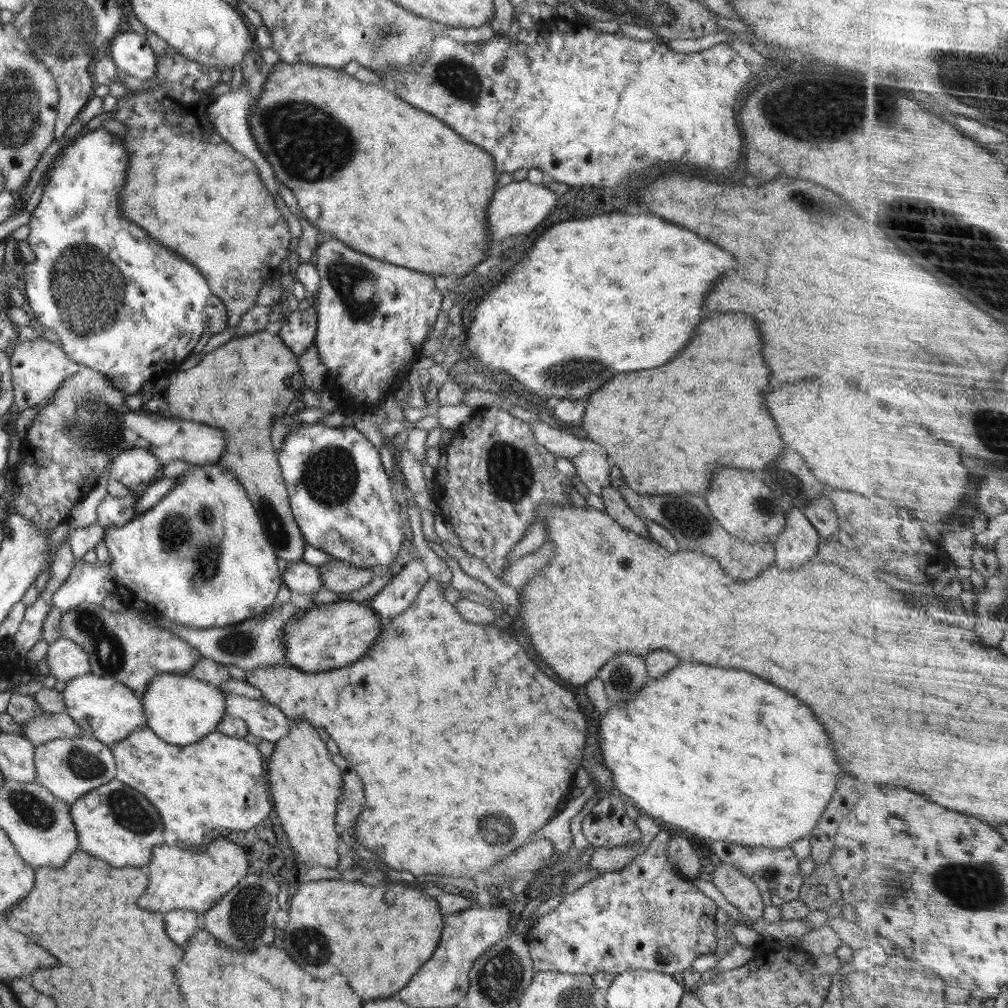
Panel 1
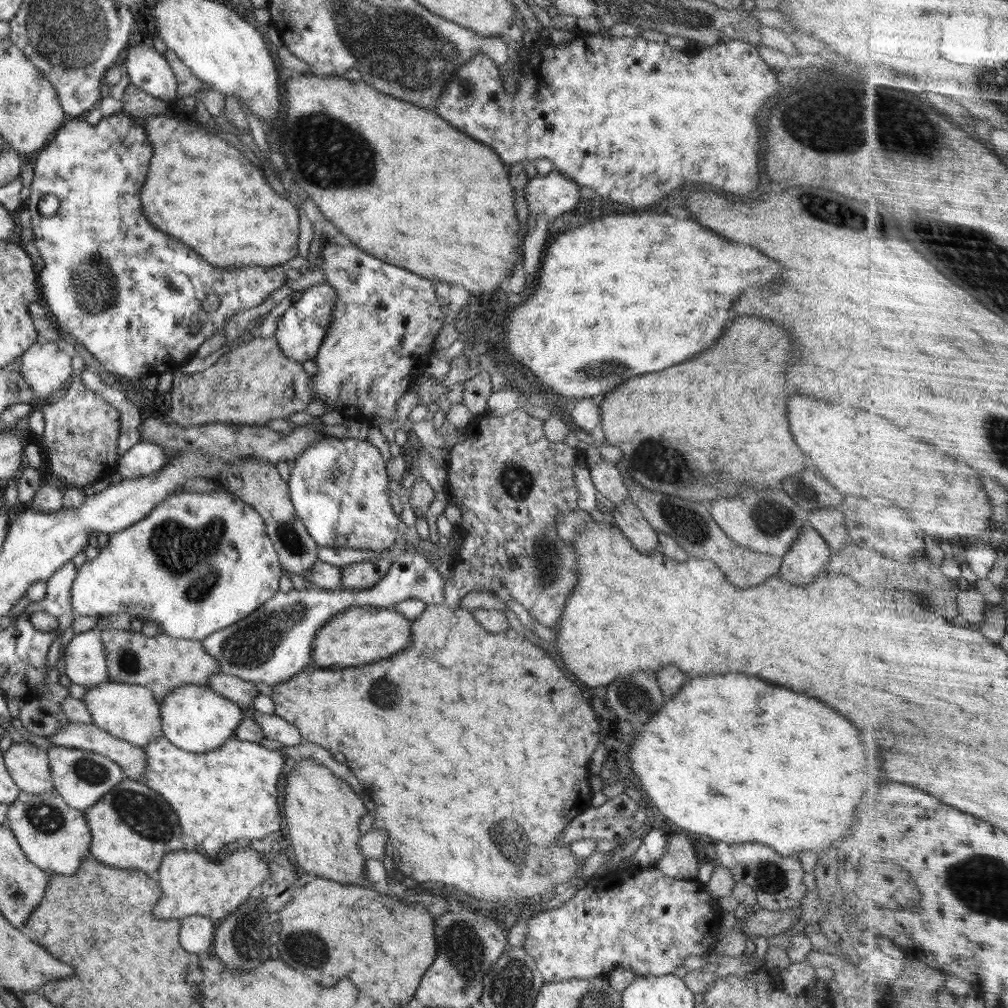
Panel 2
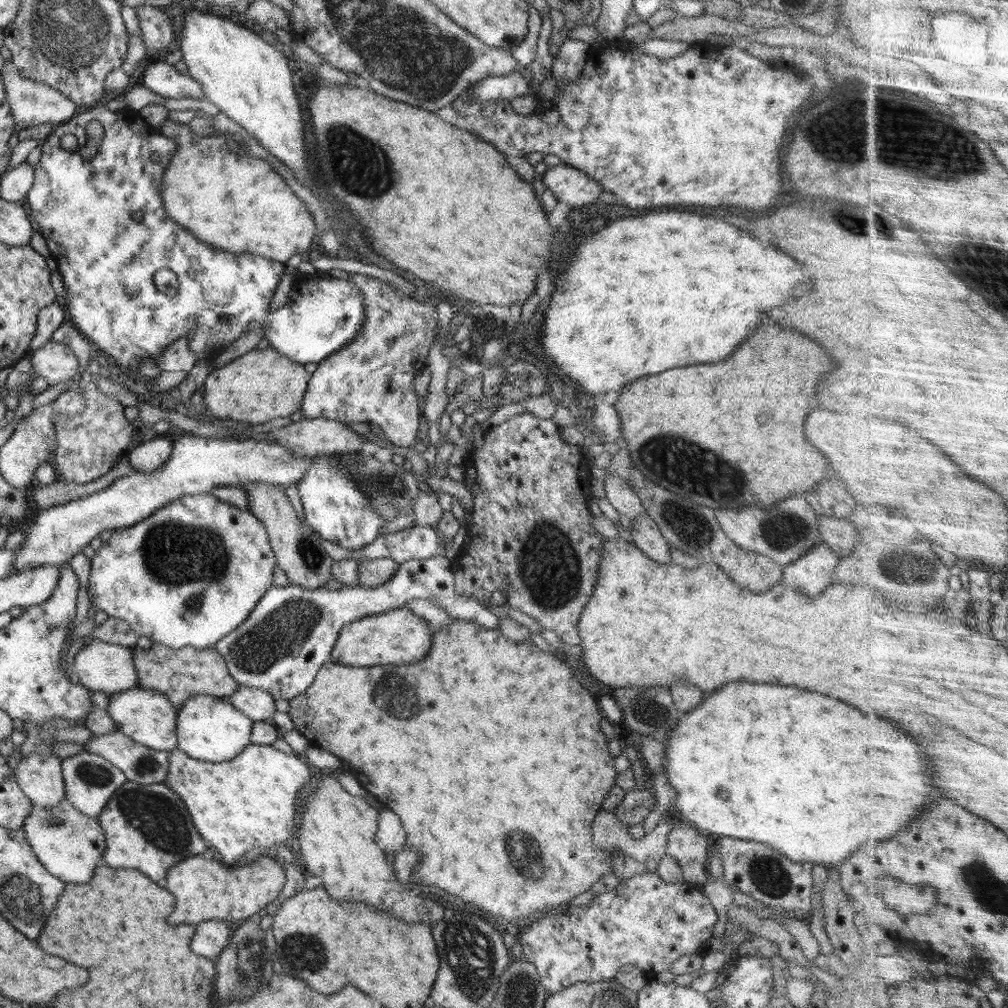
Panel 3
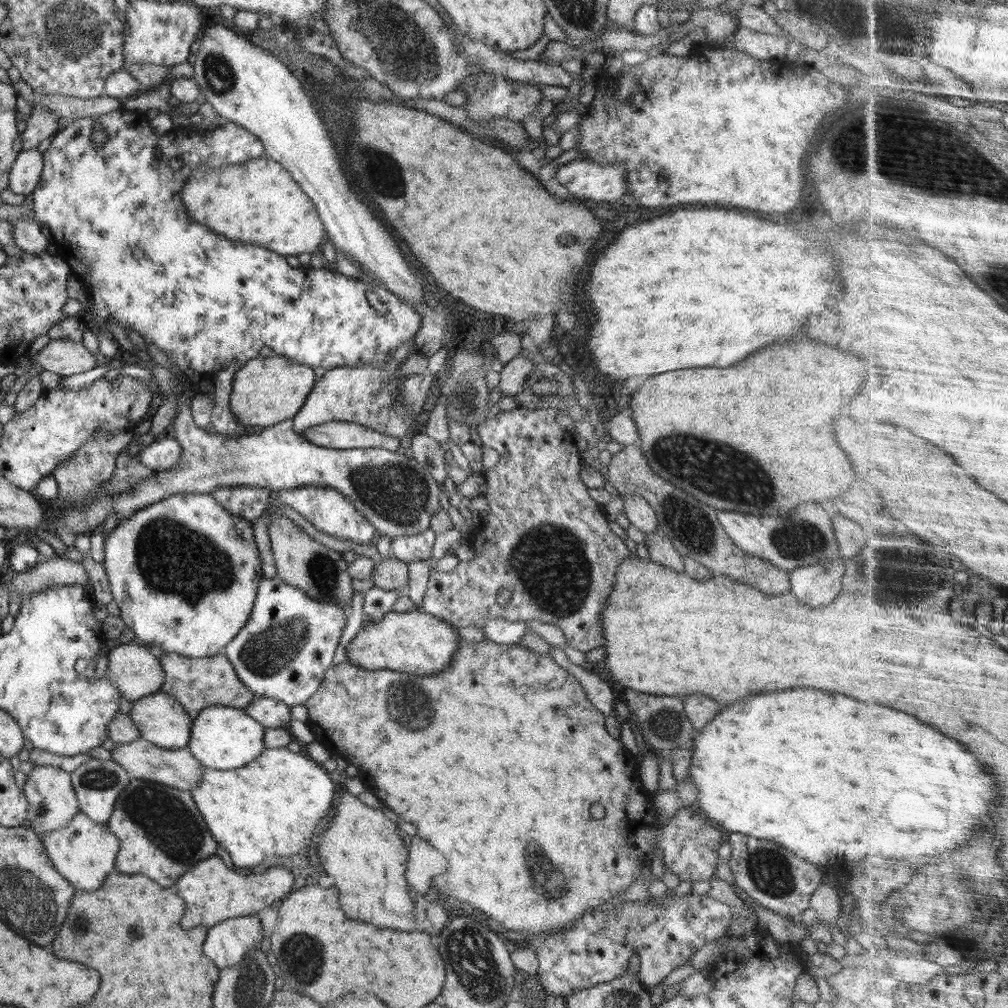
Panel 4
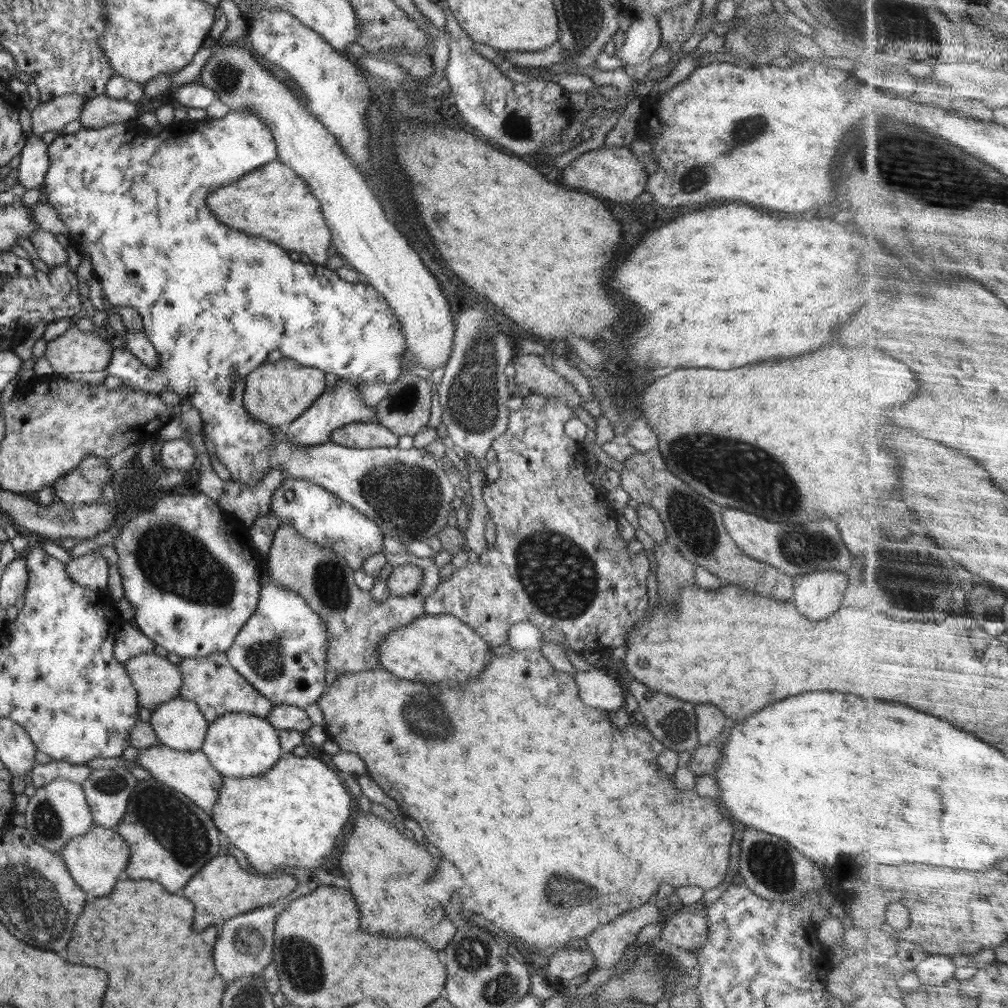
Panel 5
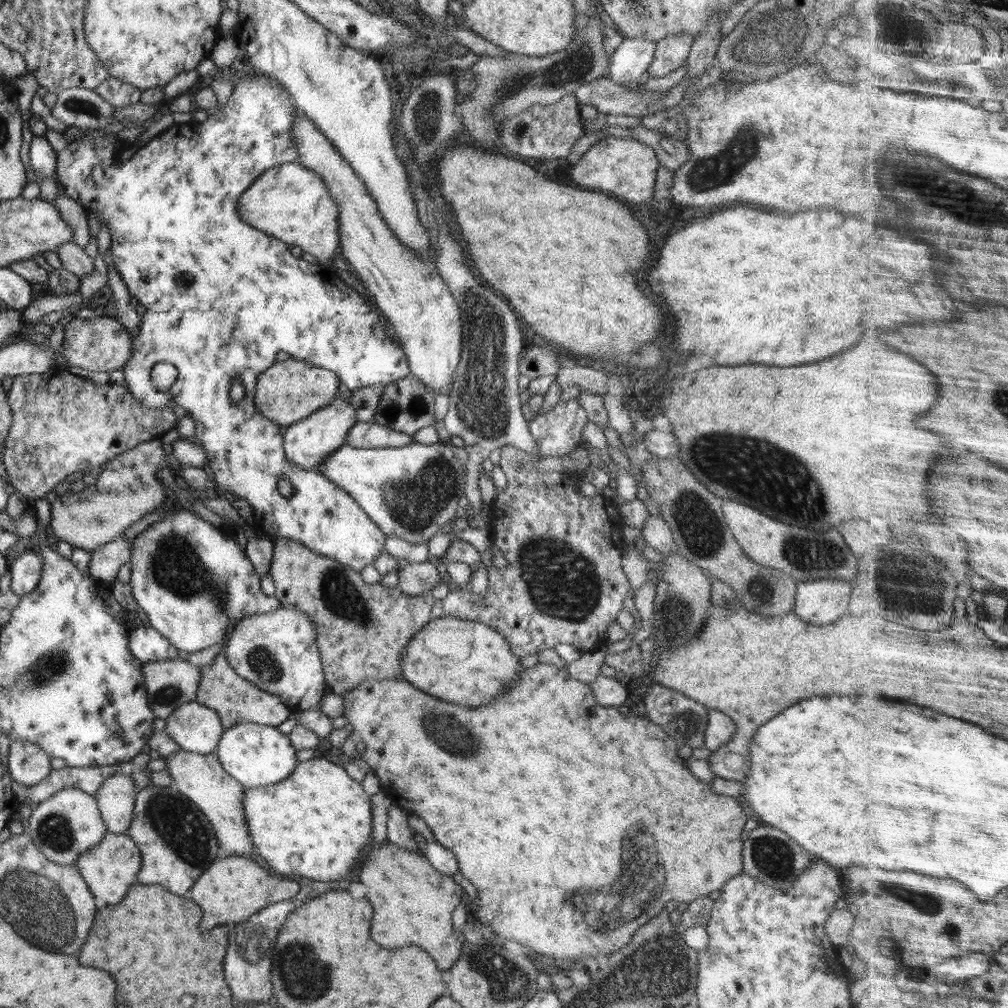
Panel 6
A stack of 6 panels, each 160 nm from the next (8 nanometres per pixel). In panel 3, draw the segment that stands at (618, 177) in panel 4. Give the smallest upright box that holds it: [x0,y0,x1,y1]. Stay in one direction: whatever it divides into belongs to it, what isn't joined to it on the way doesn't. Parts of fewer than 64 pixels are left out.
[543,162,604,207]

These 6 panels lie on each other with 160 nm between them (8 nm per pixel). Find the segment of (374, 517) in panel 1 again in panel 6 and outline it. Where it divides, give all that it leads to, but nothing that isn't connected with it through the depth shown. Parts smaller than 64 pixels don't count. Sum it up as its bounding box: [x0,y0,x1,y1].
[46,76,411,572]

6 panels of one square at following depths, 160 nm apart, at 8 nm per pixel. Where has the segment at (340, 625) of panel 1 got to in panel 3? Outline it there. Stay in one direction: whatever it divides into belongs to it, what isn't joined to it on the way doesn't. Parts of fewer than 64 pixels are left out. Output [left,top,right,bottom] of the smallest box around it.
[330,606,433,667]

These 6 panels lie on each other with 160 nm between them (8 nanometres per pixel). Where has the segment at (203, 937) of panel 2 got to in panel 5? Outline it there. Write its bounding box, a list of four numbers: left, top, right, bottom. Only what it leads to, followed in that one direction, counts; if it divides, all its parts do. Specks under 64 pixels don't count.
[214,905,277,982]

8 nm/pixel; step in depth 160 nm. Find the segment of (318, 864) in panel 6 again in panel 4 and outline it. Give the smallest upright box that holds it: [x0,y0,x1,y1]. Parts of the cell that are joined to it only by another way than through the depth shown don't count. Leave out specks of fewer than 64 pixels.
[191,748,340,871]

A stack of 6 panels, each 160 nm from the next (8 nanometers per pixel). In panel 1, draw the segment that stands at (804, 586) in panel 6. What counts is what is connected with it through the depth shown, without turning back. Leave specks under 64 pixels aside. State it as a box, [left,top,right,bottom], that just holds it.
[772,507,821,571]

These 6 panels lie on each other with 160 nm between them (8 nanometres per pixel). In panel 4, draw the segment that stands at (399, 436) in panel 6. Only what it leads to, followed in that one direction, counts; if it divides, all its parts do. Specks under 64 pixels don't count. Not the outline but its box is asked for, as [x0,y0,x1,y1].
[303,421,401,451]

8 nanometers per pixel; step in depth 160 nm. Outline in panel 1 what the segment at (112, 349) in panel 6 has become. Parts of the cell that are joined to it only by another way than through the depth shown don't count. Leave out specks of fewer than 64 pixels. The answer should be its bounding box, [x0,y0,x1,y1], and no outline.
[9,337,83,413]

